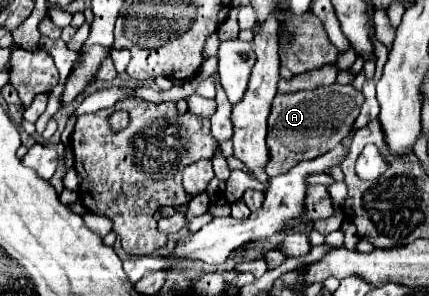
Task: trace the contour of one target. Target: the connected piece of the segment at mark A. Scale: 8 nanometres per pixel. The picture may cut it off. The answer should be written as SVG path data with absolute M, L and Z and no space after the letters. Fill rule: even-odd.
M334 82L328 88L316 88L310 92L294 92L294 94L278 94L272 104L272 112L268 116L268 146L272 160L268 164L268 174L278 176L286 174L296 162L312 160L318 154L332 150L352 128L356 114L360 114L360 106L364 104L362 90L356 90L350 84Z

